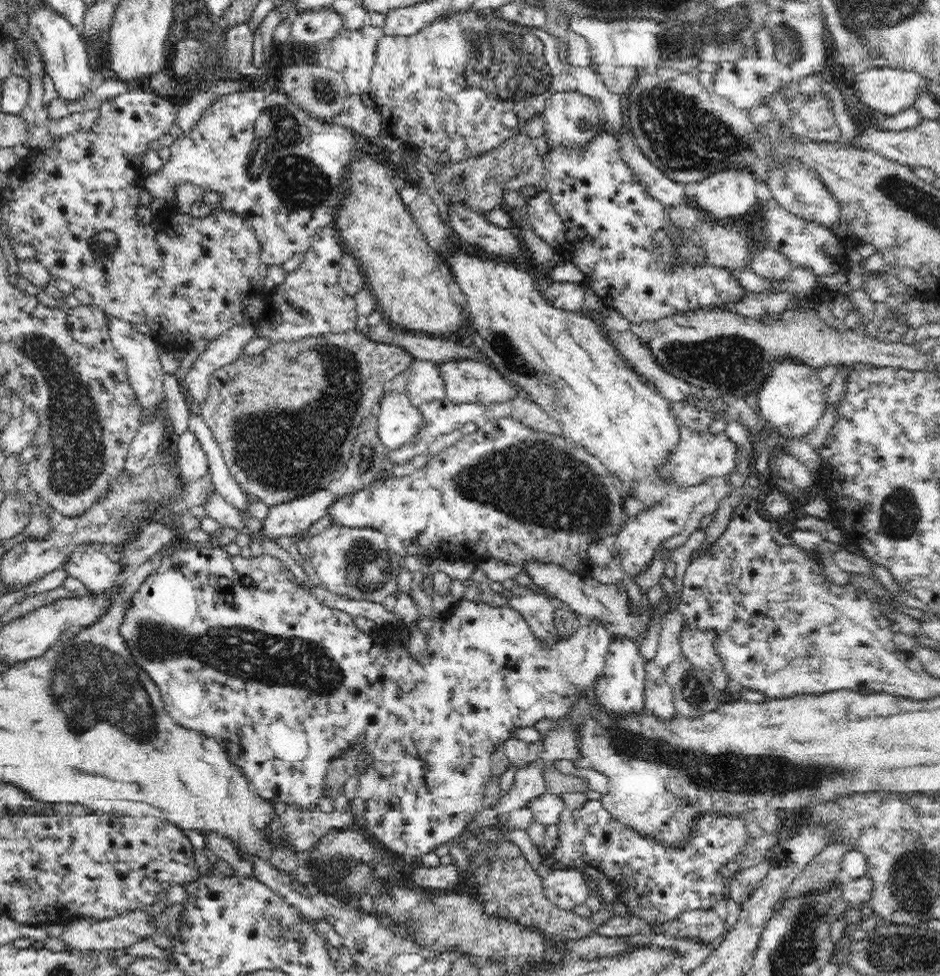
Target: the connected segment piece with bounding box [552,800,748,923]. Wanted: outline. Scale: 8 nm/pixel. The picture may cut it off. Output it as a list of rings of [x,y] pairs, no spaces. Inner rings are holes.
[[[589,800],[580,811],[565,809],[559,827],[559,843],[552,851],[554,858],[568,868],[576,868],[590,876],[590,888],[599,890],[606,908],[614,908],[617,916],[638,915],[650,921],[671,922],[678,915],[696,909],[713,908],[714,904],[726,896],[726,880],[718,873],[718,868],[732,860],[734,854],[742,854],[747,843],[746,831],[742,827],[744,816],[703,816],[700,826],[696,826],[694,840],[684,850],[666,850],[650,840],[638,835],[634,830],[616,822],[602,806],[601,801]]]

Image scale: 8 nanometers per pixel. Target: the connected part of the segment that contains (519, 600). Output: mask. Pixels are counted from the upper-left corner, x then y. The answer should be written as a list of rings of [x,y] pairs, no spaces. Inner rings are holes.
[[[520,587],[516,595],[512,596],[512,607],[524,615],[536,636],[545,640],[559,638],[555,601],[534,593],[527,587]]]

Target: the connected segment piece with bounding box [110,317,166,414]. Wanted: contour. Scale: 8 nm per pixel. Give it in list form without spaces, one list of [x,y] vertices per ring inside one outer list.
[[[112,319],[112,334],[113,342],[117,346],[119,354],[127,366],[127,376],[130,384],[136,389],[140,401],[146,405],[146,414],[154,412],[154,408],[163,402],[162,384],[164,384],[164,365],[162,359],[159,357],[159,343],[154,334],[141,334],[132,328],[130,323],[126,320]]]

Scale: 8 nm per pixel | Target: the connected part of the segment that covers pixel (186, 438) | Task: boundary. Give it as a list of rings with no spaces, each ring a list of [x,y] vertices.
[[[190,425],[182,434],[176,436],[174,441],[180,453],[180,469],[182,469],[182,479],[185,482],[186,480],[196,481],[209,473],[208,455],[202,447],[202,439]]]

